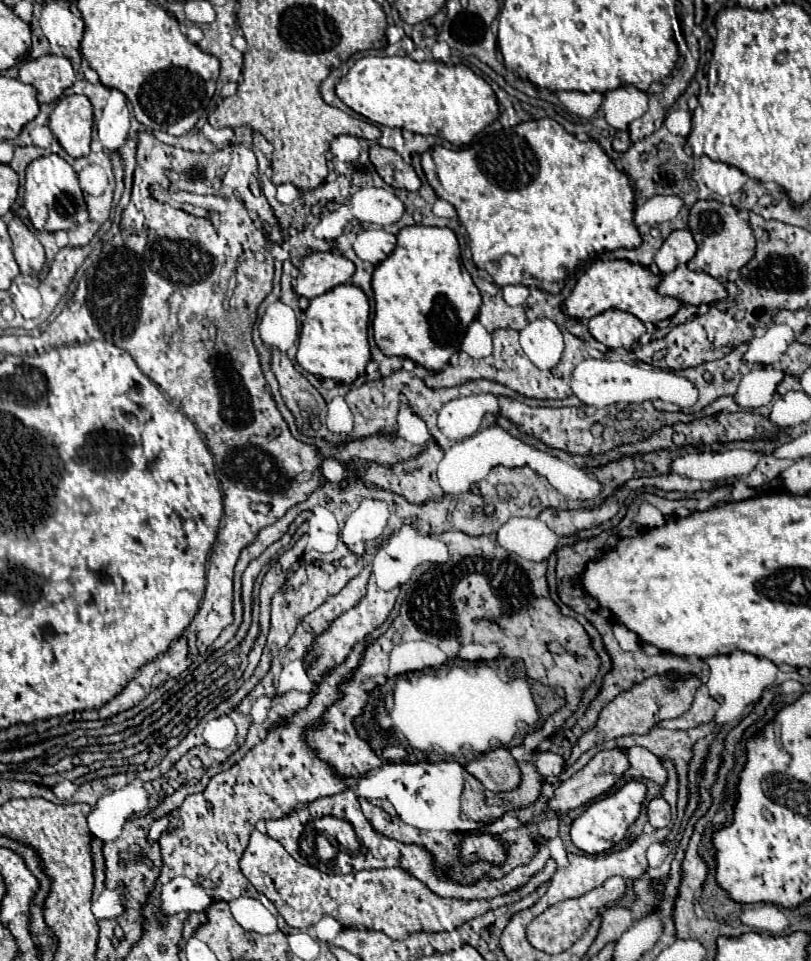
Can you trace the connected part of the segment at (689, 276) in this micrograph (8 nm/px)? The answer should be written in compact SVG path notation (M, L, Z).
M677 265L675 271L667 273L659 283L657 291L667 297L675 297L681 303L703 305L727 299L727 287L723 281L707 275L689 271L685 265Z

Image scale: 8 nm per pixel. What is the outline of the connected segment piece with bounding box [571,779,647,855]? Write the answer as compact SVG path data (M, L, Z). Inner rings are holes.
M633 779L633 781L627 781L623 787L619 787L615 793L595 799L585 809L585 813L579 815L571 823L571 841L573 841L573 845L577 849L589 853L589 855L599 855L603 851L609 851L613 845L617 845L625 837L629 825L639 817L645 793L647 793L645 785Z

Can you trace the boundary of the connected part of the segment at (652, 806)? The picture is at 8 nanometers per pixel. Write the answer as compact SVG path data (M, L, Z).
M655 797L653 801L649 801L649 805L647 805L647 817L649 817L649 823L651 823L655 829L669 825L671 813L669 813L669 805L665 803L665 799Z

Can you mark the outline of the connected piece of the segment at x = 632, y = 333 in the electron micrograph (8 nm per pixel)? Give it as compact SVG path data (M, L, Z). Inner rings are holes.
M607 309L589 319L589 333L607 349L631 349L645 333L645 325L631 313Z

